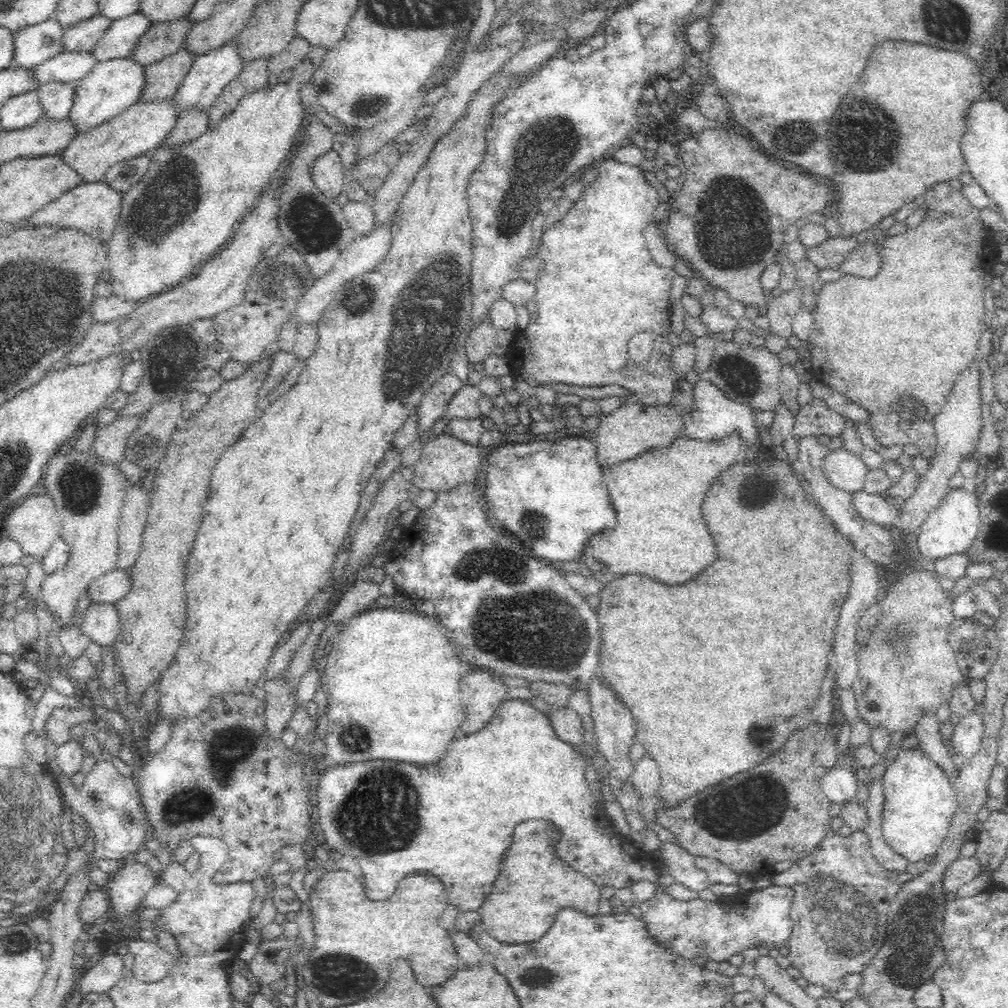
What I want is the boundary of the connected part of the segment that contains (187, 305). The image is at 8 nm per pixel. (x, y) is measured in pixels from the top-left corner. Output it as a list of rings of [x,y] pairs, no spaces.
[[[264,190],[257,204],[239,221],[222,248],[187,279],[164,292],[146,296],[131,313],[108,322],[97,321],[88,332],[86,340],[66,356],[65,364],[91,361],[120,351],[136,355],[144,343],[157,336],[164,328],[190,326],[200,318],[213,319],[217,313],[241,304],[258,264],[269,255],[271,246],[281,241],[273,205],[274,193],[275,190]]]

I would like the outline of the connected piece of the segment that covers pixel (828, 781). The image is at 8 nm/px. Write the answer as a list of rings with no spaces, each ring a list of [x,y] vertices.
[[[837,765],[821,781],[822,793],[843,808],[846,804],[858,803],[858,782],[855,770],[849,766]]]

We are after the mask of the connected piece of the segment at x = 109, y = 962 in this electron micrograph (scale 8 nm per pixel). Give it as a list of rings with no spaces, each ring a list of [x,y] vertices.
[[[110,954],[97,957],[79,972],[76,983],[86,993],[109,991],[119,980],[123,972],[122,957]]]

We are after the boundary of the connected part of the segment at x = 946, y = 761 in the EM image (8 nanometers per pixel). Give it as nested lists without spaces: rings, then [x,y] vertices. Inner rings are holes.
[[[936,715],[926,716],[915,735],[921,741],[920,749],[931,758],[932,763],[938,765],[950,783],[960,775],[962,761],[953,754],[949,743],[940,734],[939,721]]]

